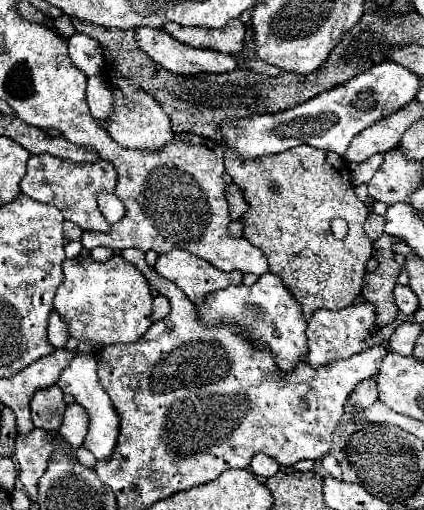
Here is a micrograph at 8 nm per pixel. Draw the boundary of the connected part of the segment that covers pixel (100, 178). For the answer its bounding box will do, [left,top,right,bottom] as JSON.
[19,154,117,232]

